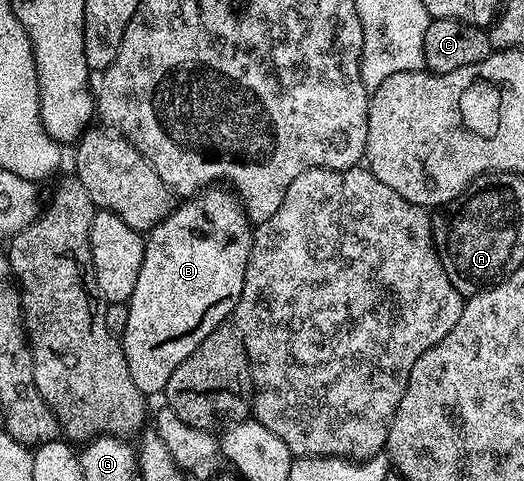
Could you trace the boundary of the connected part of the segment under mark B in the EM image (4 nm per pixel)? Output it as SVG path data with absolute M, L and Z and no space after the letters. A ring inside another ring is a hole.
M224 186L209 187L177 203L172 213L147 233L142 270L138 270L138 283L126 305L128 321L122 337L130 378L134 378L134 386L138 386L145 397L152 398L155 392L156 395L163 393L166 382L170 382L170 374L174 374L174 370L178 370L178 366L235 313L238 298L242 298L242 282L252 254L253 235L254 225L240 197Z

